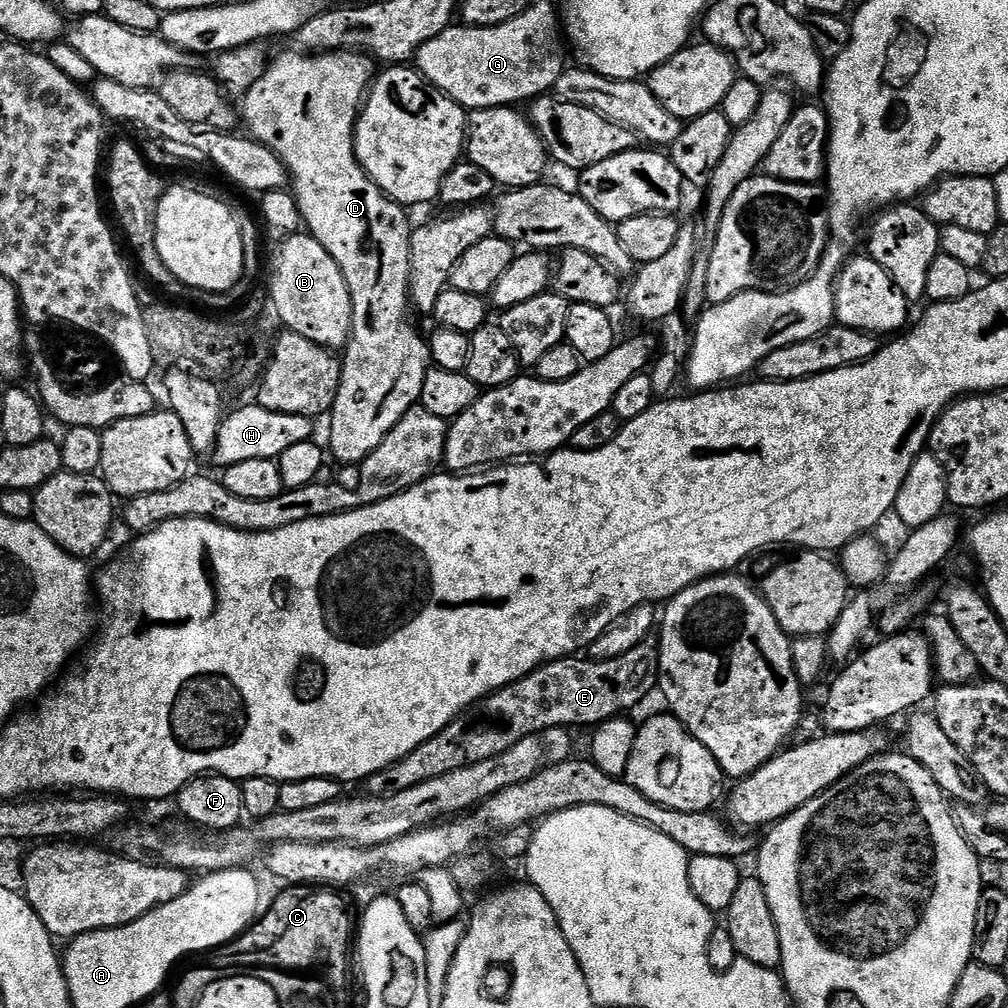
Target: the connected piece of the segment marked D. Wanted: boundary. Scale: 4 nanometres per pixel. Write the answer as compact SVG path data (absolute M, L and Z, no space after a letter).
M339 50L319 54L291 51L282 53L277 60L275 57L265 67L258 82L250 86L242 98L242 120L248 123L247 131L251 139L265 144L286 166L289 177L294 181L294 195L300 207L303 227L314 239L322 242L322 246L326 246L330 258L338 262L346 278L352 303L352 337L342 352L340 385L332 403L328 440L332 443L331 459L333 456L341 460L340 464L344 466L359 466L379 446L382 438L394 430L402 414L417 407L422 394L422 382L430 367L428 340L420 337L419 330L408 321L413 225L408 224L408 216L404 213L407 211L391 200L364 173L364 167L356 160L356 117L360 115L378 72L372 57L362 52Z

